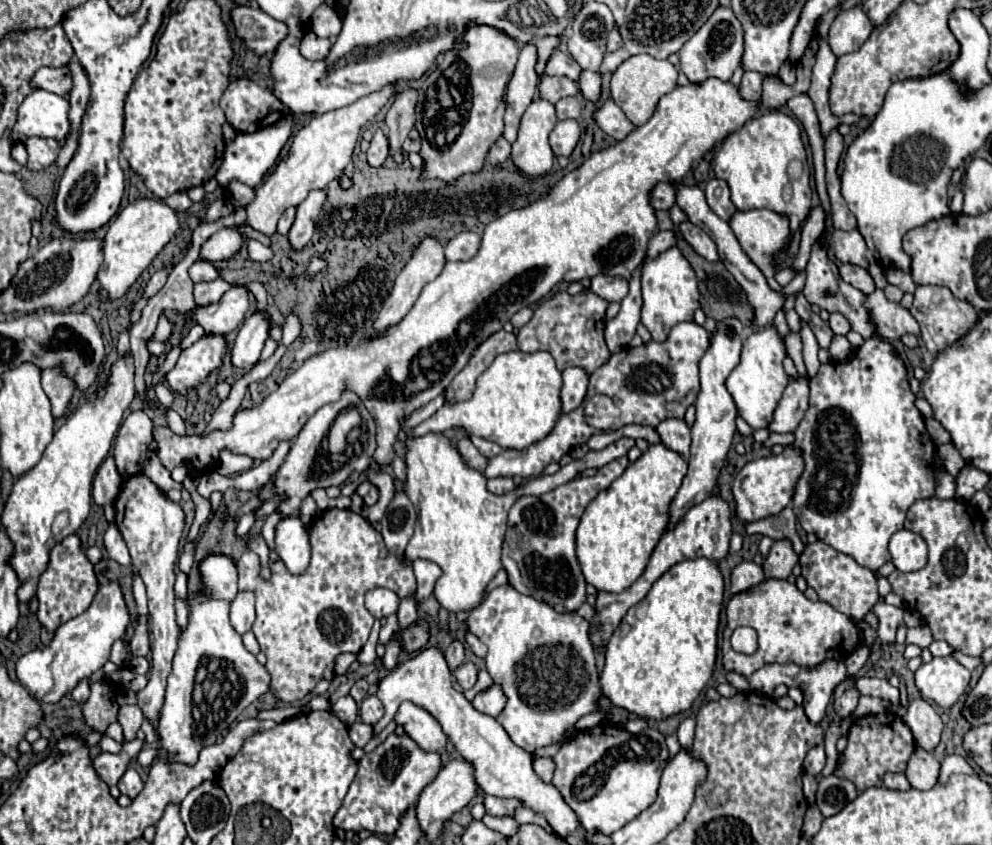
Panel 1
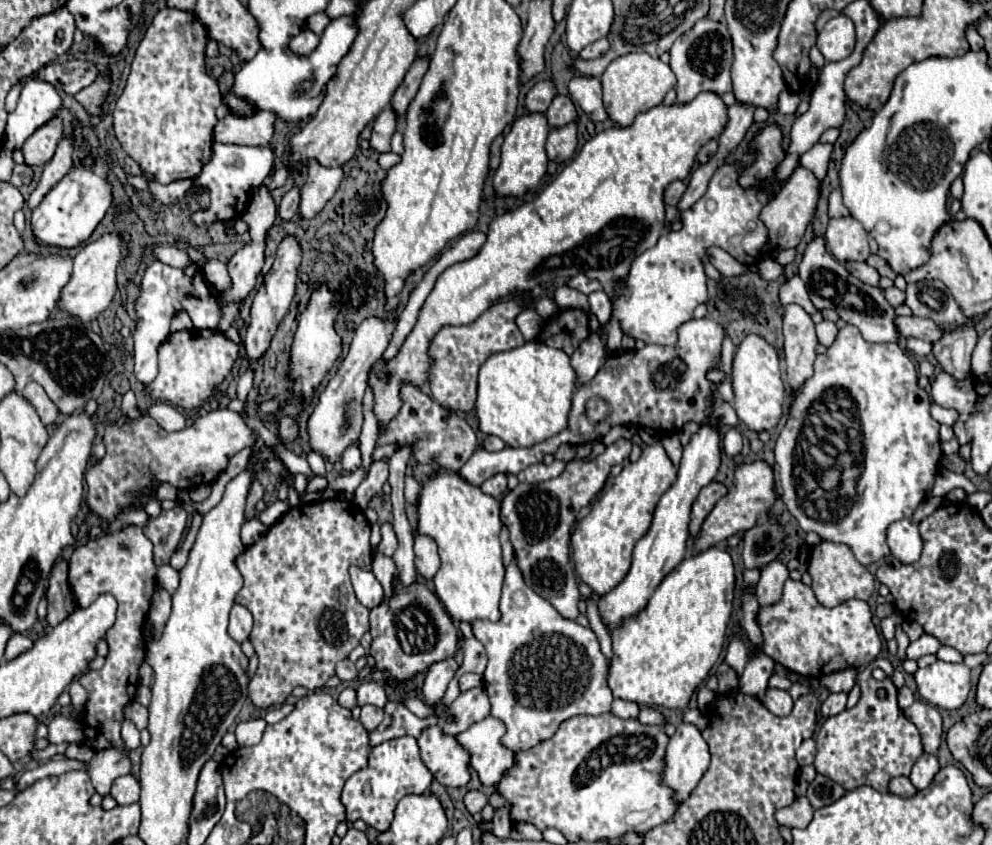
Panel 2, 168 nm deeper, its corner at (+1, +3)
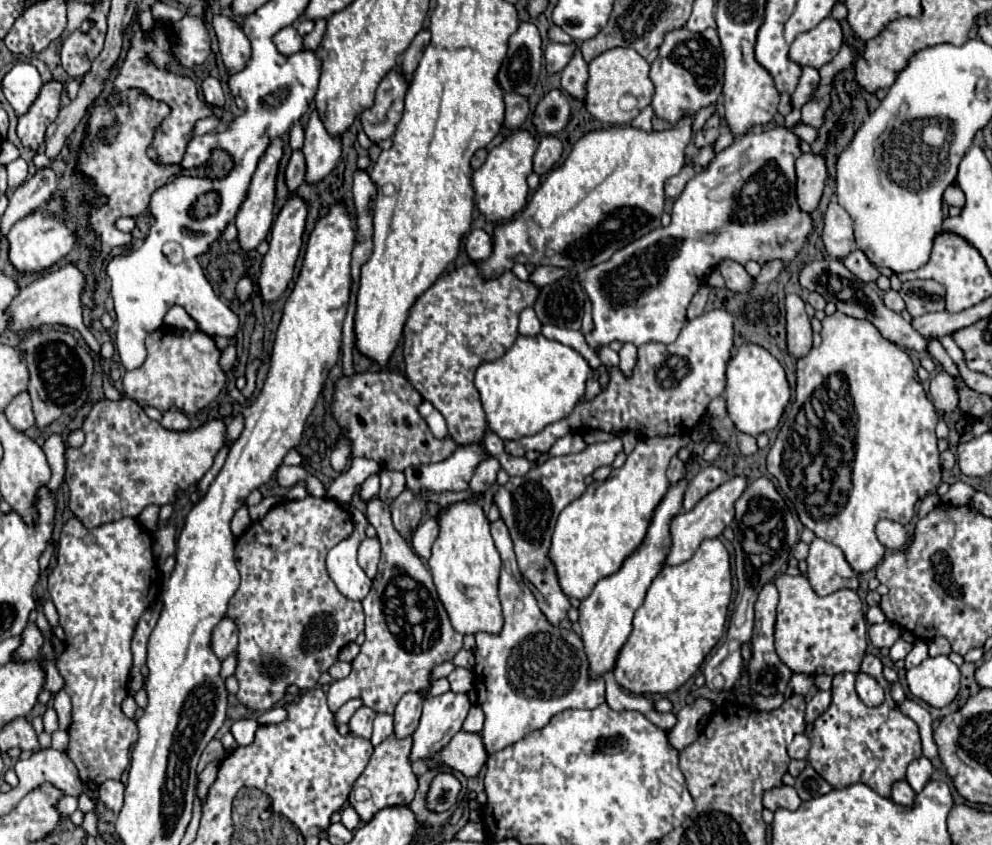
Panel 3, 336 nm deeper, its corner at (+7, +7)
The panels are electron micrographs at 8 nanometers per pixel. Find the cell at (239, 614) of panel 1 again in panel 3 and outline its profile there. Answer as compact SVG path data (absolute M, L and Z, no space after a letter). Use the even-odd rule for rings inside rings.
M223 617L213 629L213 651L219 659L225 659L237 649L237 623L229 617Z

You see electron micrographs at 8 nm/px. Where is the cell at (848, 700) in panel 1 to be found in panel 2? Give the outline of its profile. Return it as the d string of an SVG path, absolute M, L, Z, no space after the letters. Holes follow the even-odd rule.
M831 693L823 705L821 705L821 715L823 717L833 717L837 713L841 713L847 705L847 693Z

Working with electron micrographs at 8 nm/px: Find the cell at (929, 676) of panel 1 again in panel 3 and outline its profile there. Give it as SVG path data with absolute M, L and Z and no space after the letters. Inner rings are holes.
M927 657L907 671L909 691L931 707L947 707L959 693L959 667L949 657Z

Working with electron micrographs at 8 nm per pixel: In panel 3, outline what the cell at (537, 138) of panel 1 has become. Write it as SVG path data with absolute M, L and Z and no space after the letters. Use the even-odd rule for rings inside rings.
M517 129L505 141L489 151L489 157L481 169L473 173L475 205L489 221L503 221L517 215L527 203L527 175L533 171L533 155L537 151L537 139L527 129Z

